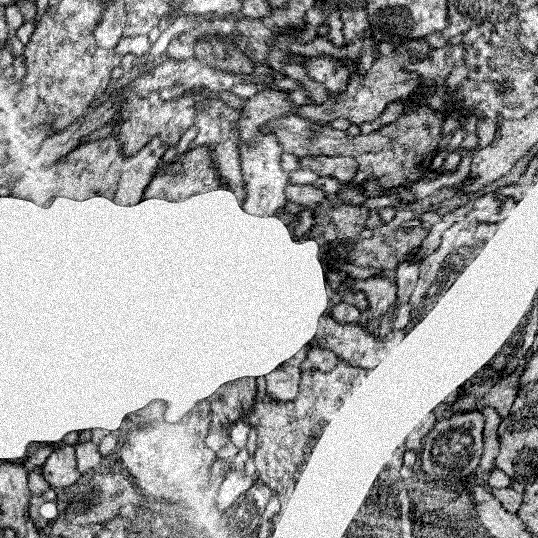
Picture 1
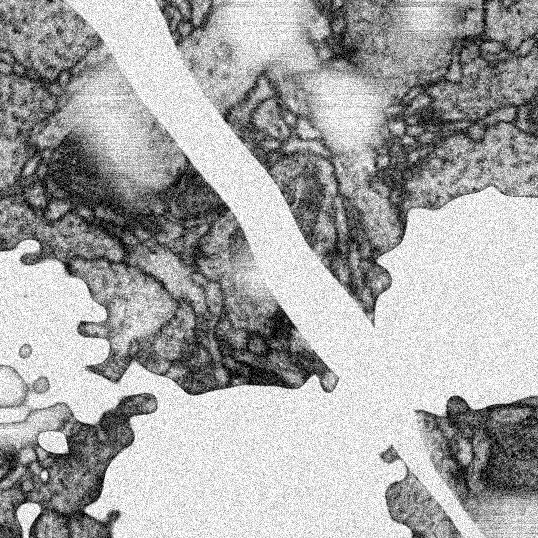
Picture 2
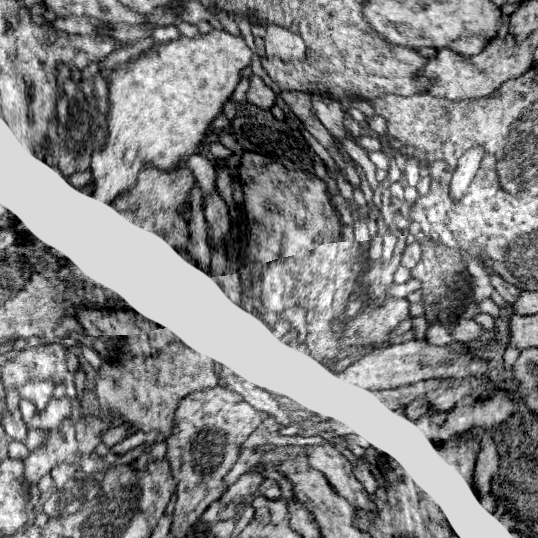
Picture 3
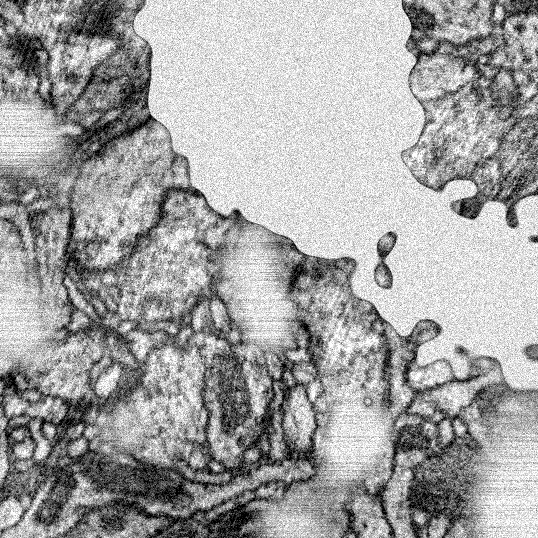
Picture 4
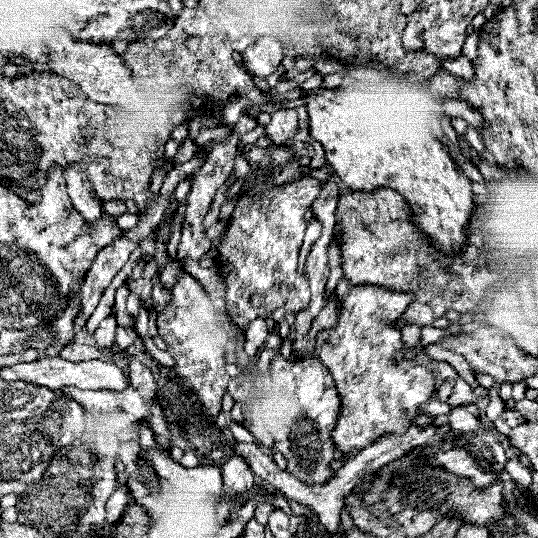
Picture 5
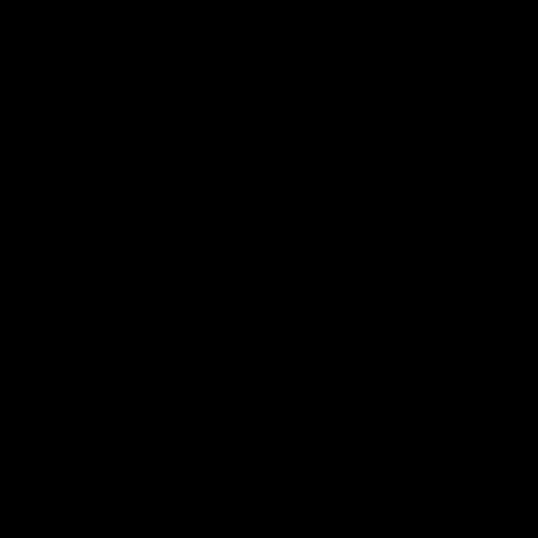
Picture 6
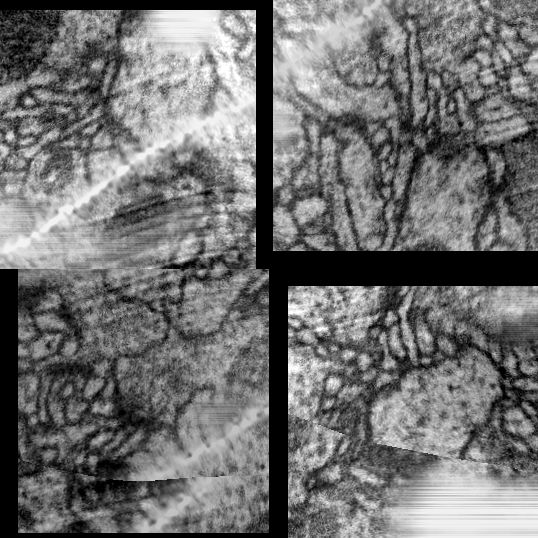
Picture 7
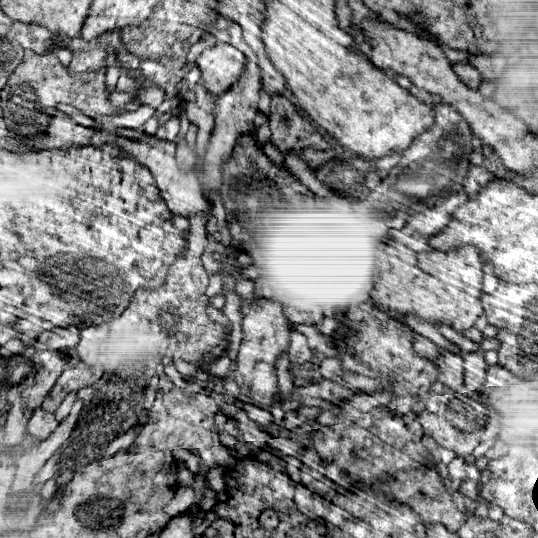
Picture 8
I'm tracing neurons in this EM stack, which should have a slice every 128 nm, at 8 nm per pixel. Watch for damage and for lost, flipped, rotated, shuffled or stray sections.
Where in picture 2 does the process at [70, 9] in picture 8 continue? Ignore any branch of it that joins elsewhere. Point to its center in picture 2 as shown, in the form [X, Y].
[510, 27]

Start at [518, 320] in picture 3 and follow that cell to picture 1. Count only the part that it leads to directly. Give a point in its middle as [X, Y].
[351, 343]

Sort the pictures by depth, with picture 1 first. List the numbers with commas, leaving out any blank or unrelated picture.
1, 4, 5, 3, 7, 2, 8

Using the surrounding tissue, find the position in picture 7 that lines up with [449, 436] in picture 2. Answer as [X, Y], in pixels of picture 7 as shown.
[475, 146]

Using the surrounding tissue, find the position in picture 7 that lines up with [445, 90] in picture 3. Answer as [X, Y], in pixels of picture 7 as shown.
[162, 344]

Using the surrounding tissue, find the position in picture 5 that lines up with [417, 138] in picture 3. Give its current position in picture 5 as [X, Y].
[129, 141]

